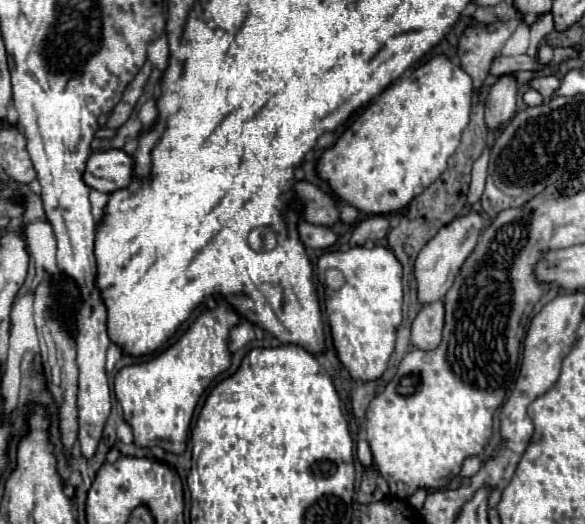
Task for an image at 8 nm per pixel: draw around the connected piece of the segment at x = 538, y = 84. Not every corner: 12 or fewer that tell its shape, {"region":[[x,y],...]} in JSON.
{"region":[[539,75],[529,81],[529,87],[549,99],[561,79],[555,75]]}

